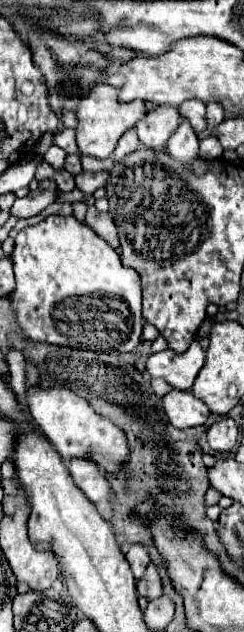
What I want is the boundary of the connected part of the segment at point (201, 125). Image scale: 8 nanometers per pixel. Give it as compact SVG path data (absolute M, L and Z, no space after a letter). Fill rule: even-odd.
M187 100L179 106L179 112L181 112L183 118L187 118L191 122L195 132L203 132L207 128L207 124L205 124L205 104L203 102Z

